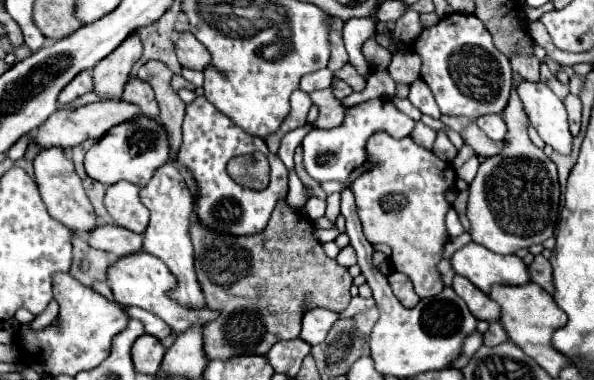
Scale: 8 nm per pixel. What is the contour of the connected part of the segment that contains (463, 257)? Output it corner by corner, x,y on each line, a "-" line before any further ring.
470,241
452,255
452,267
458,275
470,279
480,291
488,293
492,285
530,283
528,265
518,255
498,255

